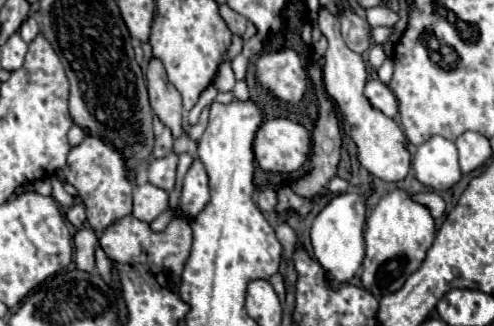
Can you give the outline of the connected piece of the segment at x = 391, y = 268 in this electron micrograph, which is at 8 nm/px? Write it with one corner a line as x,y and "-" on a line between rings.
395,189
379,199
371,211
365,227
365,245
367,255
363,259
361,283
375,295
385,297
403,287
407,277
419,269
425,259
425,251
435,239
435,223
425,205
419,205
411,199
409,193

